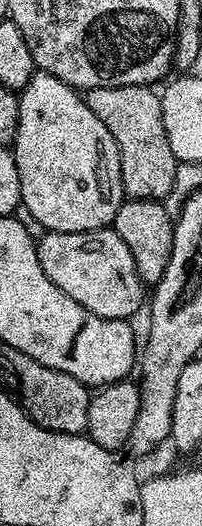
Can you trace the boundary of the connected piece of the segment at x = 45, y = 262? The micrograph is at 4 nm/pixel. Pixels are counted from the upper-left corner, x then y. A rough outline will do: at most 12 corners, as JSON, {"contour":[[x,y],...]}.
{"contour":[[113,229],[47,231],[45,277],[94,318],[130,320],[145,284]]}

